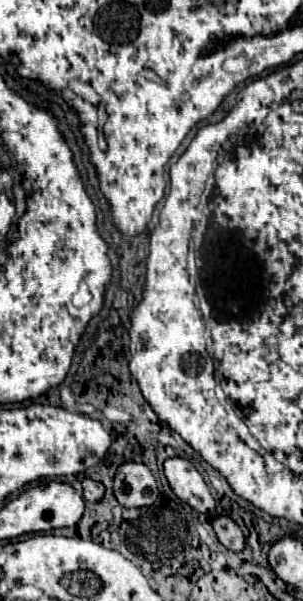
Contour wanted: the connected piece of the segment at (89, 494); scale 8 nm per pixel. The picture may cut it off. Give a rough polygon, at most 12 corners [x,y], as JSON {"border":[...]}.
{"border":[[84,478],[84,498],[88,502],[102,500],[104,484]]}

